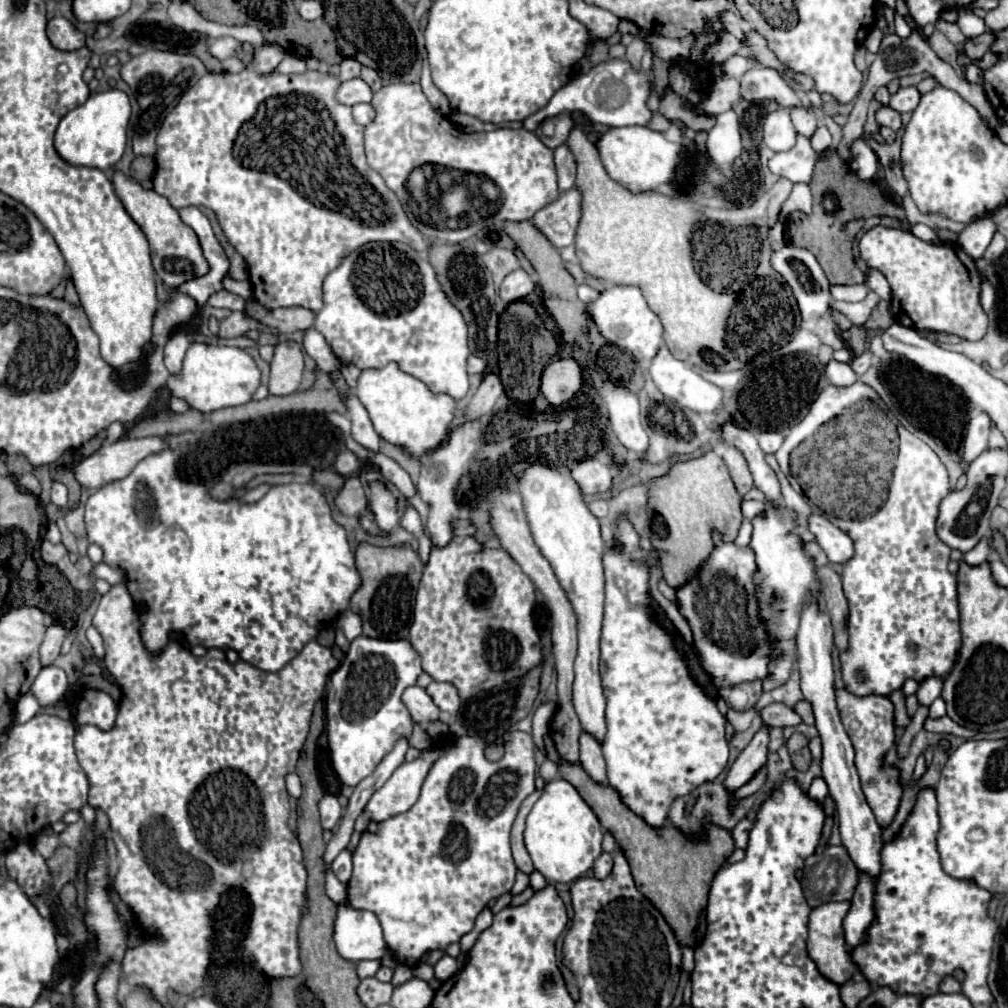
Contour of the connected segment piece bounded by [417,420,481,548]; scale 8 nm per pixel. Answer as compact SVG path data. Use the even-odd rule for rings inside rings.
M469 422L457 430L453 430L451 440L445 448L439 448L435 454L431 454L429 458L421 460L421 476L417 482L417 490L419 496L423 498L423 502L429 504L429 518L427 518L427 530L431 534L431 542L435 548L445 548L453 538L455 538L455 528L451 526L459 516L459 504L457 504L457 488L461 478L467 472L469 460L473 456L473 452L477 450L477 444L481 440L481 424L477 422Z

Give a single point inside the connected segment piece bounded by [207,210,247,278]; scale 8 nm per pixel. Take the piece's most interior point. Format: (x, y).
(238, 269)

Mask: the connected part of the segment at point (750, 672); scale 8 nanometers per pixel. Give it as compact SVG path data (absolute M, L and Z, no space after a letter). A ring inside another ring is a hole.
M713 530L713 544L715 544L715 548L713 548L711 556L693 572L693 576L691 576L683 586L679 586L679 588L675 590L675 594L677 594L677 604L679 604L677 610L679 610L679 614L687 620L687 624L689 624L689 628L691 628L691 632L693 632L693 648L699 652L699 662L701 662L703 670L711 676L715 688L731 688L731 686L737 686L737 684L743 684L743 682L751 682L751 680L765 680L765 678L769 676L771 650L773 650L773 644L775 644L775 642L771 640L771 634L767 632L767 628L763 628L763 620L759 620L757 584L753 582L753 576L755 576L755 554L751 552L749 546L737 546L735 542L725 542L725 540L721 538L721 534L715 532L715 530Z

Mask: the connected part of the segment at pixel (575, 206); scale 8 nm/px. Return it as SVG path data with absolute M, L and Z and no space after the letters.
M577 188L563 192L555 202L541 208L533 216L533 224L551 240L553 246L565 248L573 244L581 216L581 194Z

